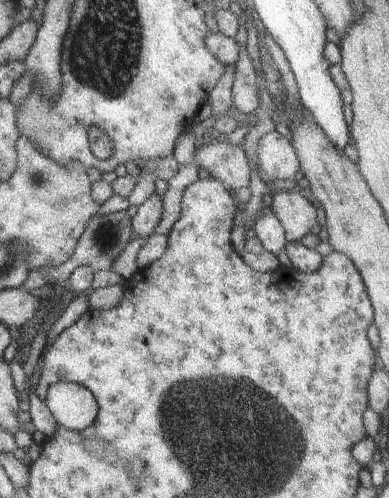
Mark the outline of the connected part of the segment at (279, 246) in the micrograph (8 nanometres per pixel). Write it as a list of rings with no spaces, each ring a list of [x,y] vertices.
[[[271,208],[264,210],[262,218],[254,224],[253,229],[262,243],[263,250],[278,258],[279,253],[286,248],[287,240],[285,230]]]

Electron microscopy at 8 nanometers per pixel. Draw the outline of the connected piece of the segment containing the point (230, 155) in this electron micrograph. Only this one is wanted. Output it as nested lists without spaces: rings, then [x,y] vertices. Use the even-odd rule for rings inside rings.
[[[223,139],[204,141],[195,150],[192,160],[230,188],[231,192],[250,184],[249,159],[239,145],[234,146]]]

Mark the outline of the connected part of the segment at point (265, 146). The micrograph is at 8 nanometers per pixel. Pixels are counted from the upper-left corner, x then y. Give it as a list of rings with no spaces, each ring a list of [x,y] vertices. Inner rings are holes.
[[[278,131],[264,134],[257,142],[258,166],[270,180],[294,179],[300,163],[294,147]]]

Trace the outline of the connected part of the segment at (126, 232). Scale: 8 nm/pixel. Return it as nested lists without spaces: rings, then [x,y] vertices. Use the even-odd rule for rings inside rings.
[[[117,211],[111,214],[96,213],[95,215],[91,215],[90,220],[88,220],[82,236],[78,238],[78,244],[74,247],[74,254],[72,254],[70,260],[60,264],[60,266],[44,266],[40,270],[29,272],[26,282],[21,287],[24,292],[32,294],[34,290],[38,290],[46,284],[52,286],[56,282],[66,282],[80,266],[88,266],[94,273],[98,270],[110,270],[112,268],[112,264],[118,260],[118,256],[124,252],[124,248],[132,240],[131,217],[126,211]]]

